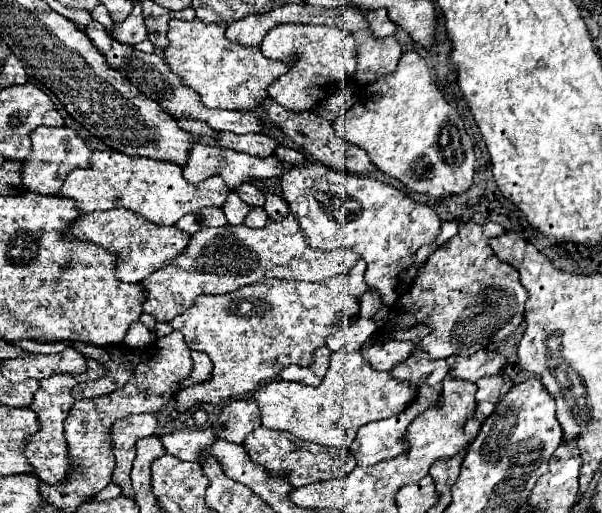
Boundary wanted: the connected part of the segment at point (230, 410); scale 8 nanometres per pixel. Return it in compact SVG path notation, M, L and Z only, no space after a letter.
M251 396L229 402L215 424L229 424L229 432L225 432L223 438L229 442L241 444L245 436L261 424L257 402Z

